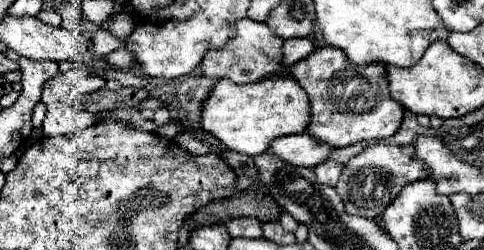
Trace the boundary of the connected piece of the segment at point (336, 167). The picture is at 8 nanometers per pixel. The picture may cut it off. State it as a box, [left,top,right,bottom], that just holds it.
[314,160,342,186]

